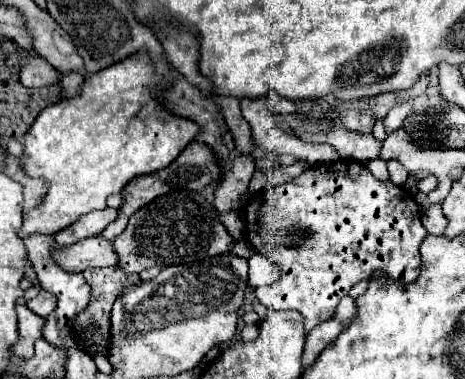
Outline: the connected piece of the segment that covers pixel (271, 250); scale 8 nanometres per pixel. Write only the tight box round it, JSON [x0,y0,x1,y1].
[247,161,427,333]

